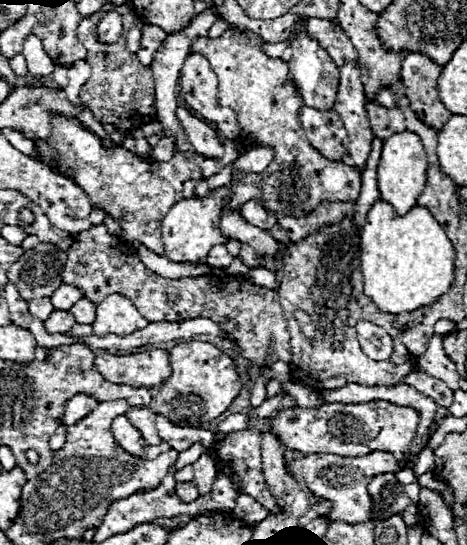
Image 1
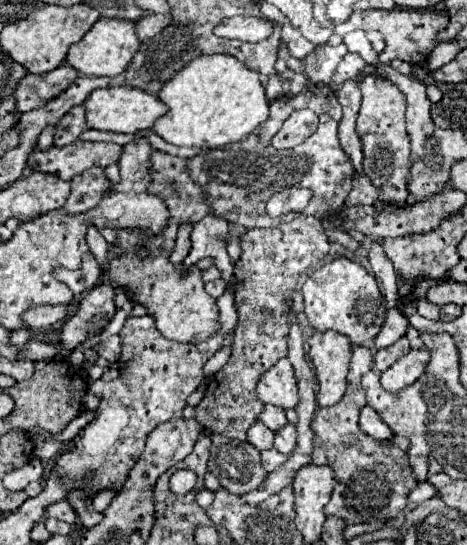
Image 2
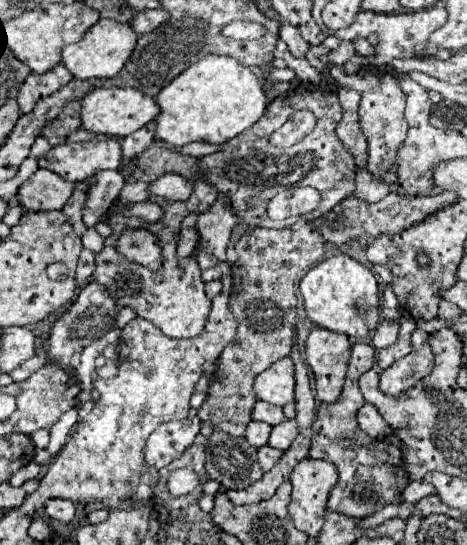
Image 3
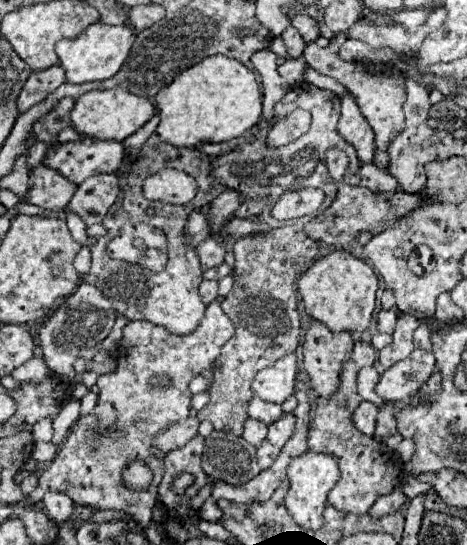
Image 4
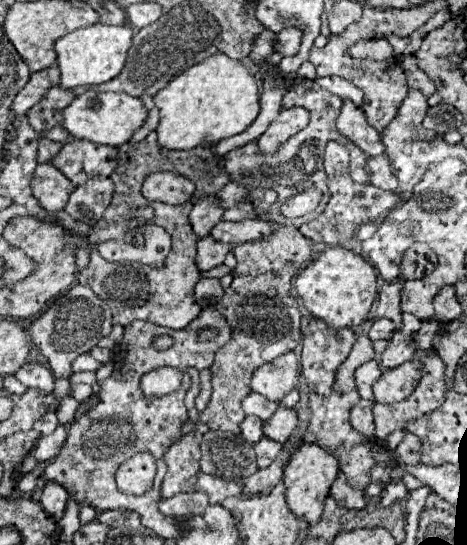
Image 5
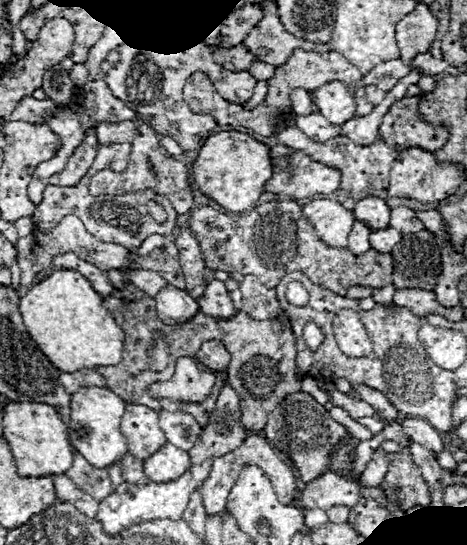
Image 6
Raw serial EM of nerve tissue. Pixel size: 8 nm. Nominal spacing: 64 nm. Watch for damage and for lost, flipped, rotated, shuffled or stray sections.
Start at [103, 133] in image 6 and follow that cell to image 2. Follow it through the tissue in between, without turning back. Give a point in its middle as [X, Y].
[363, 193]

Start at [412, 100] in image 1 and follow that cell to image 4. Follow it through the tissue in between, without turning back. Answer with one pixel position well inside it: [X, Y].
[39, 86]

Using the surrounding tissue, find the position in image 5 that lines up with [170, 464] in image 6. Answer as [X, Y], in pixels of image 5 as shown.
[50, 188]

